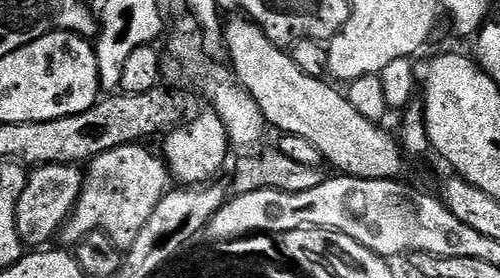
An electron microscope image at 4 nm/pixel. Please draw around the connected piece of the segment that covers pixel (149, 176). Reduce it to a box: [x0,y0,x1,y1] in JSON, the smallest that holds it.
[63,144,171,245]

